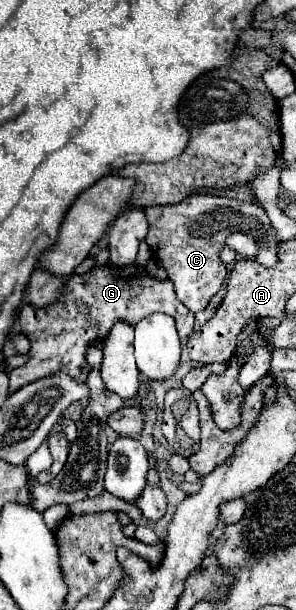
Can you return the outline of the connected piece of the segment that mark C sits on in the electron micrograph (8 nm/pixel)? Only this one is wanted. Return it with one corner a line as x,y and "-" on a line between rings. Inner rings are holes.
196,193
188,195
188,199
176,205
150,207
146,209
146,217
150,225
146,243
150,245
156,259
166,267
168,279
174,283
178,299
194,313
202,311
210,303
226,279
226,269
218,253
230,233
243,231
256,237
258,253
254,261
260,265
272,267
278,261
280,239
274,235
266,211
254,203
216,197
210,193

